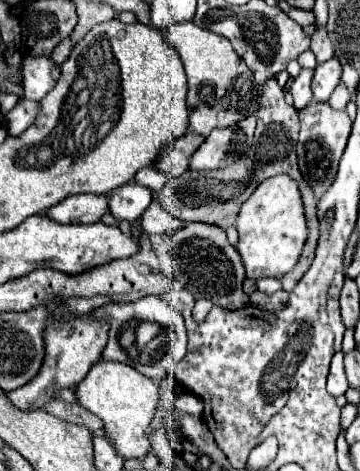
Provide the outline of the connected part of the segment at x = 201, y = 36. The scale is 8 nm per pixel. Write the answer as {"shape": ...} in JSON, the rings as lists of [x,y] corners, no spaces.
{"shape":[[[180,22],[166,30],[170,46],[178,52],[188,76],[188,130],[208,136],[214,128],[230,126],[258,110],[258,90],[246,62],[234,52],[230,40],[198,28],[194,22]]]}

